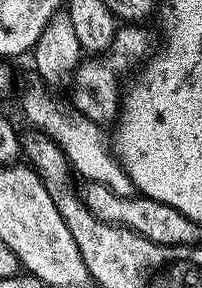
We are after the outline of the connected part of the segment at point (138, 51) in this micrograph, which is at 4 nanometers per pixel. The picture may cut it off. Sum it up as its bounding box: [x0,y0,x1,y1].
[69,24,156,128]

